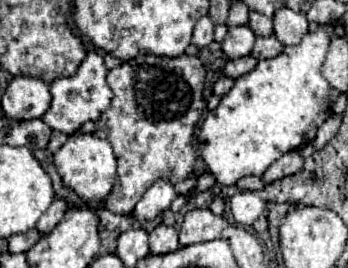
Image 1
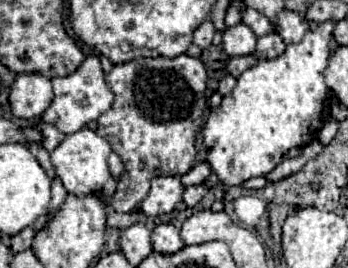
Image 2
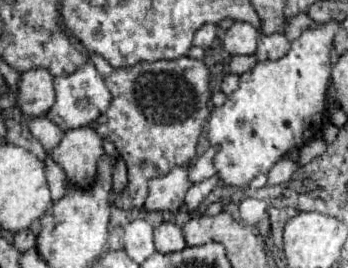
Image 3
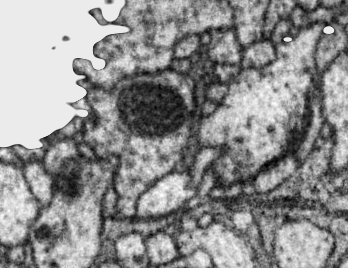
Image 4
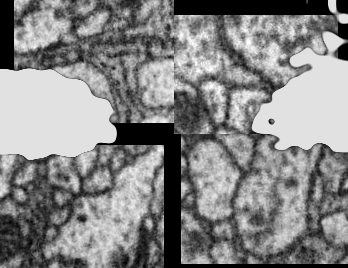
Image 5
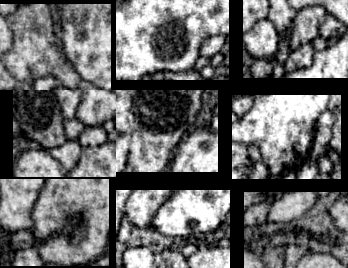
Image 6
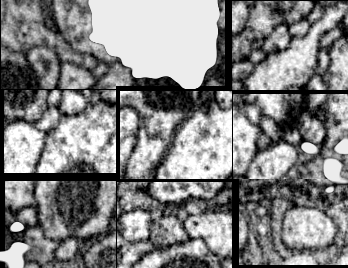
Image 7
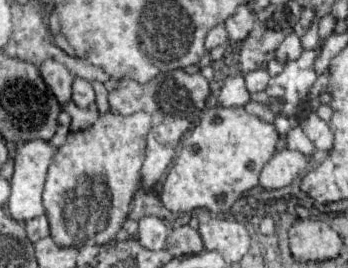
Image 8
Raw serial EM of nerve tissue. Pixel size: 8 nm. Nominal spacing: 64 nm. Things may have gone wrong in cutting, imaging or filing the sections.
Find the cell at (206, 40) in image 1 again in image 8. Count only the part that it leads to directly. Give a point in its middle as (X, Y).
(217, 37)

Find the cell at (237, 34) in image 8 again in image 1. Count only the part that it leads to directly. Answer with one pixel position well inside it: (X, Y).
(240, 41)

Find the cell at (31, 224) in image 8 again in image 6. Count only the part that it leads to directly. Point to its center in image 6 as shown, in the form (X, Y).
(21, 241)

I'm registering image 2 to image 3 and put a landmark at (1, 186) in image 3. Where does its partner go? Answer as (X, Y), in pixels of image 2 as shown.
(1, 186)

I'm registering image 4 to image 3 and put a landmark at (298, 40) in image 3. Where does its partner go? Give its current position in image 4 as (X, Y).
(280, 46)

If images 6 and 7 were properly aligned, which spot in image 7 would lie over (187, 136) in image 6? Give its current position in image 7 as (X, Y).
(192, 116)

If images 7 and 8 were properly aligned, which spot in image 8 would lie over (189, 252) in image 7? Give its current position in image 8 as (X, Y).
(202, 261)

